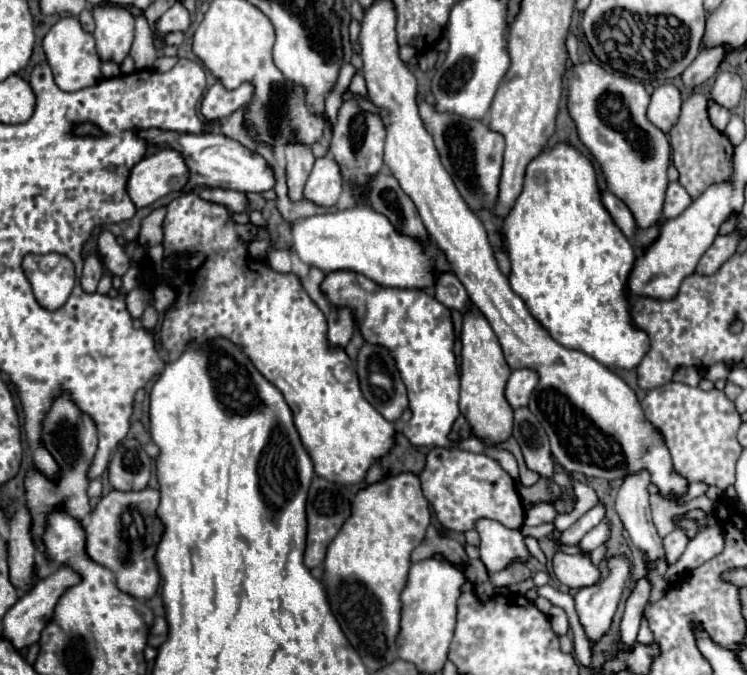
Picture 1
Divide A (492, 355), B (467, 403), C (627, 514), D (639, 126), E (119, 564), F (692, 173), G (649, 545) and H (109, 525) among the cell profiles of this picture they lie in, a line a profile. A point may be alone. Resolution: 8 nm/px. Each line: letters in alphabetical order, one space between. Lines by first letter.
A B
C G
D
E H
F

